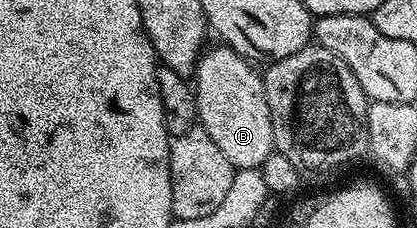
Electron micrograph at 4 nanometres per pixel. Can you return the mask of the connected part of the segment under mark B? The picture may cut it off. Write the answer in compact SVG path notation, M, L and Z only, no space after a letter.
M226 46L219 48L208 47L199 58L199 63L193 73L193 87L195 101L199 111L198 123L213 138L213 143L221 149L221 154L229 158L233 167L238 169L255 168L262 169L265 158L269 158L275 147L273 138L273 122L269 114L269 102L265 102L265 86L262 75L257 71L252 61L246 56L240 56L238 52Z

